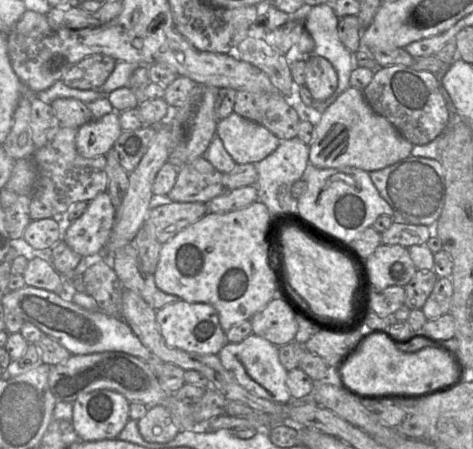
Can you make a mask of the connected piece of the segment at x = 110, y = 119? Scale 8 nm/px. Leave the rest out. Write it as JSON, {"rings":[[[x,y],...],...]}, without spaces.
{"rings":[[[113,111],[100,119],[93,119],[78,129],[77,152],[84,158],[106,155],[122,133],[119,113]]]}

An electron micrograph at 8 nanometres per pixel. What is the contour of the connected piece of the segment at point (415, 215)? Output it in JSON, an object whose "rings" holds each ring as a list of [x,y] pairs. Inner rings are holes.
{"rings":[[[410,155],[383,169],[369,172],[369,176],[380,196],[395,215],[405,219],[406,224],[434,227],[442,213],[446,194],[444,171],[439,160]]]}

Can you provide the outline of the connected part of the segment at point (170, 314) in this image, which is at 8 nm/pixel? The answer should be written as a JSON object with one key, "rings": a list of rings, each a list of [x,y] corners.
{"rings":[[[178,300],[156,311],[156,320],[168,346],[197,354],[218,354],[227,342],[217,310],[210,304]]]}

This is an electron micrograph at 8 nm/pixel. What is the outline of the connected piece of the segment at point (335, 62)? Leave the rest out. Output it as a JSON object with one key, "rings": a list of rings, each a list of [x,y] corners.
{"rings":[[[331,3],[312,6],[305,19],[305,29],[311,34],[315,42],[313,53],[329,60],[338,74],[338,85],[333,95],[324,101],[316,101],[314,99],[312,107],[321,114],[350,86],[350,75],[355,67],[355,54],[341,42],[338,35],[338,23],[339,18],[335,14]]]}

